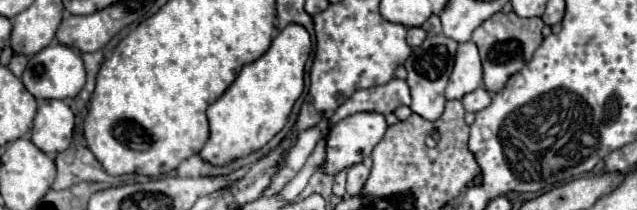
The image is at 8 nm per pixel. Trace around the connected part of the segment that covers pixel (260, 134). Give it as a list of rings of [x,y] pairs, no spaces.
[[[288,24],[278,32],[266,54],[246,64],[234,84],[208,108],[210,138],[198,156],[212,166],[228,166],[268,144],[284,128],[294,102],[304,90],[304,64],[310,50],[310,34],[302,26]]]

